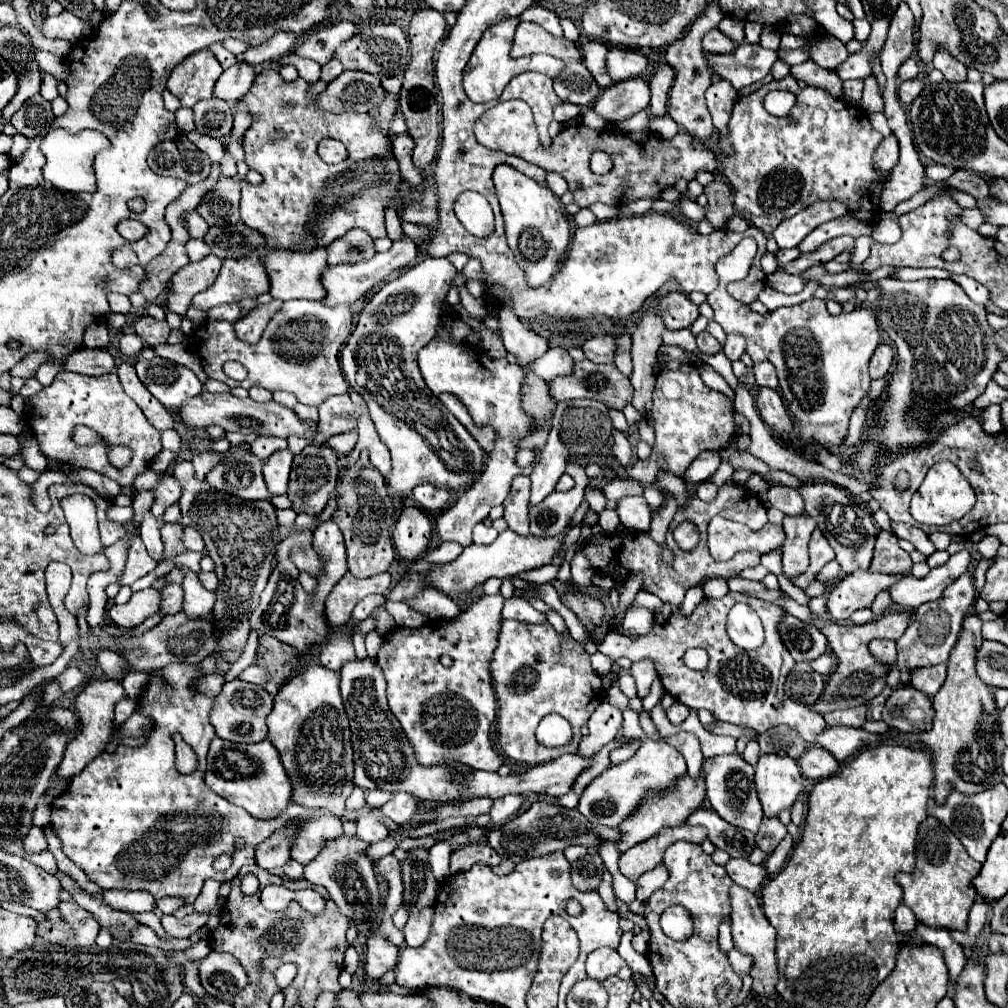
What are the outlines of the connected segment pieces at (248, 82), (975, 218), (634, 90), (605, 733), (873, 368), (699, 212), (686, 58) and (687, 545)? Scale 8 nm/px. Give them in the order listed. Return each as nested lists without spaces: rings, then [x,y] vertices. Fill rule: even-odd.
[[[234,63],[216,81],[214,97],[228,101],[228,103],[236,103],[238,99],[242,99],[250,91],[254,81],[256,81],[256,71],[252,65]]]
[[[974,207],[974,209],[966,209],[966,211],[962,213],[962,223],[966,223],[966,225],[968,225],[970,229],[974,229],[974,231],[978,231],[978,227],[980,227],[984,221],[986,221],[984,211],[978,209],[978,207]]]
[[[632,79],[632,81],[620,81],[612,87],[604,89],[604,93],[598,97],[594,111],[608,123],[626,121],[632,115],[646,109],[650,103],[650,87],[644,79]]]
[[[602,701],[588,721],[588,727],[592,727],[592,729],[590,729],[590,735],[582,739],[578,753],[580,755],[598,753],[606,743],[610,743],[616,737],[622,723],[624,723],[622,711],[614,705],[610,705],[608,701]]]
[[[880,343],[880,345],[876,347],[872,359],[870,359],[870,377],[872,377],[872,379],[884,377],[884,375],[888,373],[888,369],[890,369],[892,361],[894,361],[894,349],[892,349],[890,345]]]
[[[682,195],[682,199],[680,199],[680,209],[692,221],[702,221],[702,219],[706,219],[706,213],[708,213],[706,207],[698,205],[694,199],[688,199],[686,195]]]
[[[710,3],[704,11],[704,15],[700,15],[700,19],[696,19],[696,23],[692,23],[688,35],[684,35],[684,39],[678,39],[676,43],[672,43],[668,49],[666,49],[666,63],[674,69],[676,73],[676,79],[674,79],[674,85],[670,89],[670,97],[672,97],[672,103],[668,99],[668,115],[692,137],[700,139],[700,141],[708,141],[712,135],[714,135],[714,125],[712,125],[712,117],[710,117],[710,111],[706,107],[706,99],[704,99],[704,93],[706,89],[712,85],[714,81],[714,73],[710,69],[710,63],[708,63],[708,57],[704,55],[704,49],[702,49],[702,37],[706,35],[706,31],[714,29],[720,19],[724,17],[724,13],[718,11],[718,7],[714,3]]]
[[[680,523],[676,529],[674,529],[674,539],[676,543],[686,549],[686,551],[692,551],[698,543],[698,531],[696,531],[696,525],[694,523]]]

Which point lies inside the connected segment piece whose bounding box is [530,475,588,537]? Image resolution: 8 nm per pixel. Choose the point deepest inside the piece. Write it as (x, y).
(547, 519)

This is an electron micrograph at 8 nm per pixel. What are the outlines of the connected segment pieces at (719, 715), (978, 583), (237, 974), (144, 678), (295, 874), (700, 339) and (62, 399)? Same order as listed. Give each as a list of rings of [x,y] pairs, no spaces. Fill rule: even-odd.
[[[728,593],[722,599],[704,599],[690,617],[682,617],[678,607],[668,607],[664,603],[664,607],[656,613],[652,635],[632,639],[610,631],[604,641],[598,643],[598,651],[608,655],[612,661],[616,661],[618,657],[628,657],[630,661],[640,661],[642,657],[654,659],[668,695],[672,695],[676,701],[684,703],[690,709],[708,709],[718,721],[748,725],[758,733],[764,733],[770,727],[788,725],[804,741],[814,743],[814,737],[826,727],[822,715],[812,711],[810,707],[794,703],[784,693],[784,679],[794,667],[794,659],[788,653],[778,631],[778,623],[784,615],[786,611],[780,605],[746,597],[740,593]],[[738,601],[746,601],[762,619],[766,641],[760,649],[742,651],[726,635],[726,615],[730,607]],[[688,647],[702,647],[708,651],[710,663],[704,671],[692,671],[684,665],[682,655]]]
[[[987,559],[981,560],[973,574],[974,577],[974,586],[977,592],[981,592],[982,587],[985,584],[985,574],[986,571],[988,570],[988,564],[987,564]]]
[[[210,951],[198,965],[202,987],[206,993],[218,1001],[232,1003],[236,993],[248,985],[244,967],[230,953]]]
[[[130,671],[126,673],[126,677],[122,679],[122,685],[126,689],[126,695],[132,699],[132,701],[138,701],[140,695],[144,693],[144,687],[148,683],[148,675],[142,673],[142,671]]]
[[[288,861],[288,863],[282,867],[282,873],[284,873],[288,879],[300,879],[302,873],[304,873],[304,865],[300,865],[298,861]]]
[[[702,331],[700,335],[696,335],[696,345],[700,349],[700,353],[708,353],[708,355],[714,355],[720,351],[720,345],[718,341],[708,333],[708,331]]]
[[[62,371],[54,379],[52,385],[40,389],[32,399],[32,407],[26,417],[26,425],[30,433],[38,439],[40,451],[46,457],[70,463],[76,461],[78,467],[92,469],[104,477],[114,479],[120,483],[120,487],[130,487],[132,479],[144,471],[144,467],[150,465],[150,461],[160,453],[160,431],[154,429],[148,419],[144,417],[142,409],[124,393],[120,379],[116,373],[106,373],[100,377],[90,377],[90,375],[80,375],[72,371]],[[78,425],[88,425],[96,433],[104,437],[104,443],[98,445],[88,445],[88,447],[76,447],[70,445],[70,431]],[[110,445],[126,445],[132,451],[136,451],[136,463],[130,463],[128,467],[114,469],[108,463],[108,447]]]

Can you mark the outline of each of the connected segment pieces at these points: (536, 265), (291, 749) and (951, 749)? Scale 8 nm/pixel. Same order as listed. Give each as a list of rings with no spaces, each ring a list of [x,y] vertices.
[[[510,165],[496,167],[494,187],[506,223],[508,245],[514,251],[516,263],[526,275],[526,283],[530,287],[540,287],[560,271],[562,257],[568,251],[570,227],[564,217],[562,203],[550,189],[540,187],[534,179],[522,175]]]
[[[306,665],[298,675],[288,677],[286,683],[274,697],[274,709],[268,715],[268,739],[280,751],[282,763],[288,769],[290,779],[296,783],[296,803],[304,807],[324,807],[336,817],[342,817],[344,801],[352,793],[352,745],[350,745],[350,727],[348,715],[344,711],[340,695],[340,673],[326,669],[322,665]]]
[[[968,615],[962,623],[960,637],[950,651],[948,677],[942,689],[934,695],[934,723],[928,733],[904,735],[912,741],[924,741],[934,755],[934,793],[938,803],[944,803],[948,791],[980,793],[986,789],[986,781],[1002,781],[1002,753],[1004,739],[1000,733],[1000,711],[994,701],[992,687],[988,687],[976,673],[976,653],[982,645],[982,621],[976,615]]]

